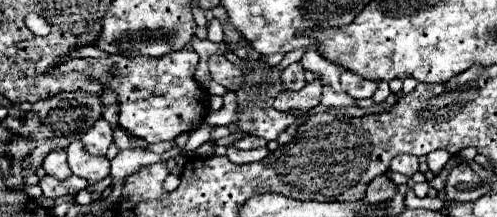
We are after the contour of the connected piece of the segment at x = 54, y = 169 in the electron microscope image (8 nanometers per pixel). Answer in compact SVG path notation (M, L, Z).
M58 148L58 150L52 150L46 158L44 158L44 164L42 168L46 170L46 174L58 178L58 180L64 180L68 176L72 176L70 168L68 168L68 162L66 162L66 150L64 148Z

